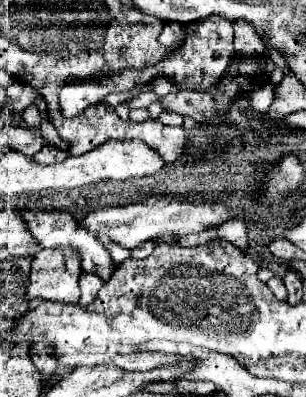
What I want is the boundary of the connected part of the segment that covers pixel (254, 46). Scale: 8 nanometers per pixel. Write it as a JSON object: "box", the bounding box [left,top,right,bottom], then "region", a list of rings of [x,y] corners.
{"box":[235,25,265,53],"region":[[[243,25],[235,27],[235,51],[237,53],[265,53],[263,41],[253,33],[253,29],[245,29]]]}

